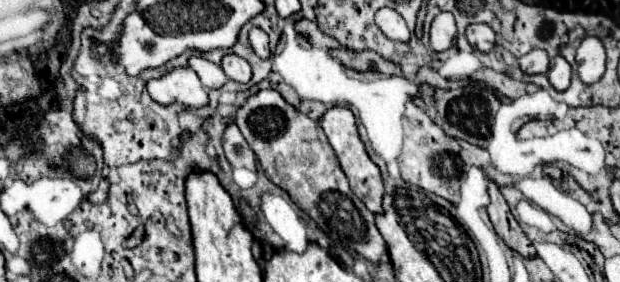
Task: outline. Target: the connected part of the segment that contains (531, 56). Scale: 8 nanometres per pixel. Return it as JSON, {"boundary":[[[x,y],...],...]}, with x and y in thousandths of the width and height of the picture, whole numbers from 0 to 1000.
{"boundary":[[[863,170],[856,184],[850,184],[847,199],[837,206],[837,227],[840,227],[840,248],[853,255],[853,262],[879,262],[885,248],[885,199],[879,177],[873,170]]]}

